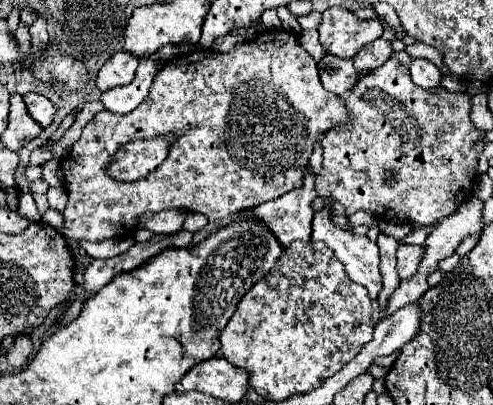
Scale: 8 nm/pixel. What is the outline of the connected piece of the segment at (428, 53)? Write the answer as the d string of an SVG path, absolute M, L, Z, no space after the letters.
M416 43L416 45L406 47L406 53L408 53L408 55L412 55L414 59L428 59L428 61L432 61L432 63L440 69L440 73L442 73L442 75L450 75L448 67L444 65L442 53L438 53L434 47L424 45L424 43Z

